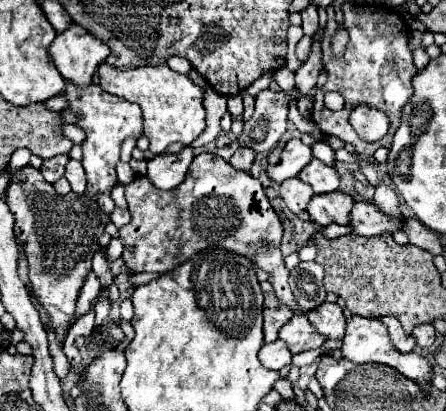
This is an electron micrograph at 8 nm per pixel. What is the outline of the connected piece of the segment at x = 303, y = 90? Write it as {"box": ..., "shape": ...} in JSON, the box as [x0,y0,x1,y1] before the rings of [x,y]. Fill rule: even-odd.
{"box":[296,37,322,97],"shape":[[[318,37],[314,47],[312,47],[312,53],[310,53],[308,61],[302,63],[302,67],[296,71],[296,91],[298,91],[298,97],[304,97],[310,89],[316,87],[320,69],[322,69],[322,61],[320,61],[320,37]]]}

